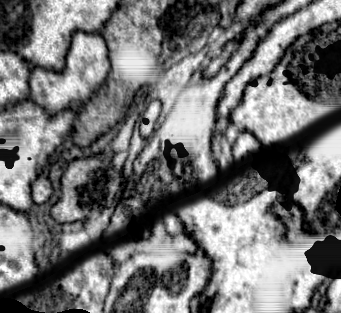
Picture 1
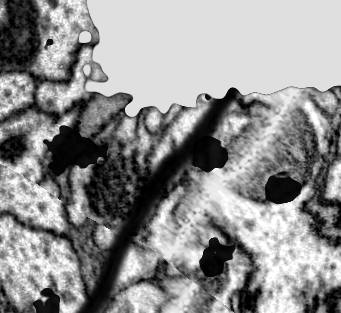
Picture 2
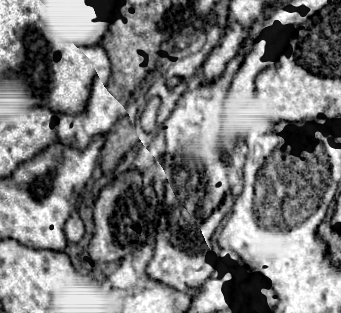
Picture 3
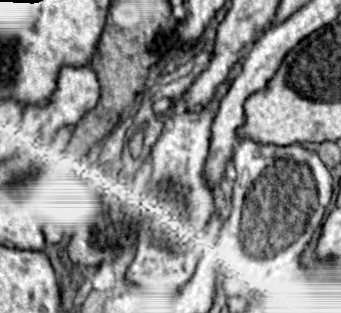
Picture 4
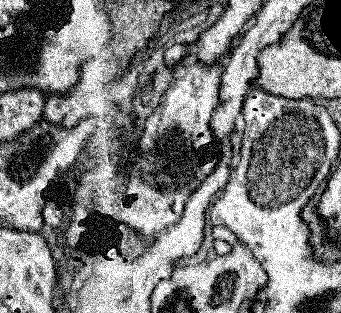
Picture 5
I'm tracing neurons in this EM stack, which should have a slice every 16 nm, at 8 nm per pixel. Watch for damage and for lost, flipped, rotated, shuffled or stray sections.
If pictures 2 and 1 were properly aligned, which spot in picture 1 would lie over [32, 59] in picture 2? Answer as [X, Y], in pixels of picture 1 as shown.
[24, 38]

